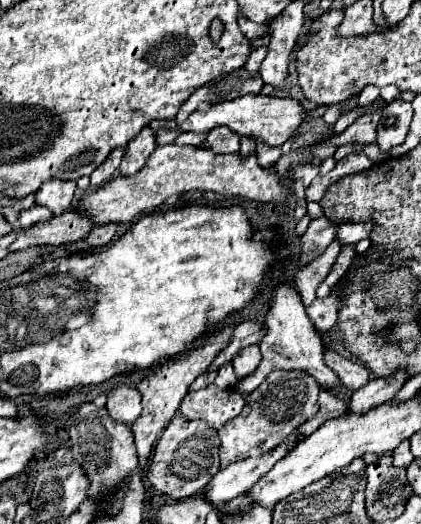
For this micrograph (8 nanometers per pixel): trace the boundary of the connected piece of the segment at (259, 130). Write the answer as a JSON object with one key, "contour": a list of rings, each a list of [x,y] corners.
{"contour":[[[243,95],[221,103],[203,103],[195,113],[187,117],[179,131],[209,131],[217,125],[227,125],[239,135],[263,137],[269,145],[283,145],[295,129],[303,123],[303,103],[293,97],[273,97],[273,95]]]}

